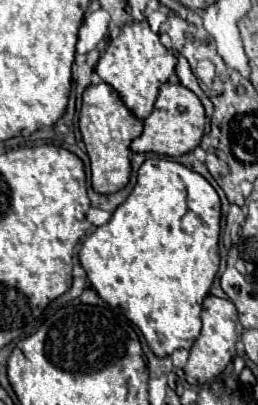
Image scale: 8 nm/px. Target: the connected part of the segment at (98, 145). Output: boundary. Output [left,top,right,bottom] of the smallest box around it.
[80,83,142,193]

